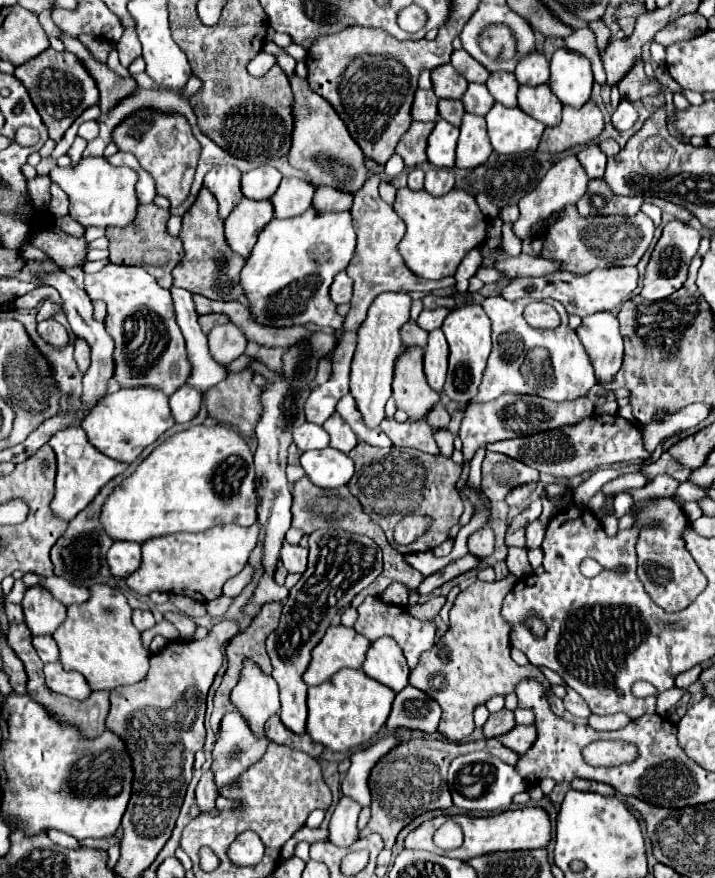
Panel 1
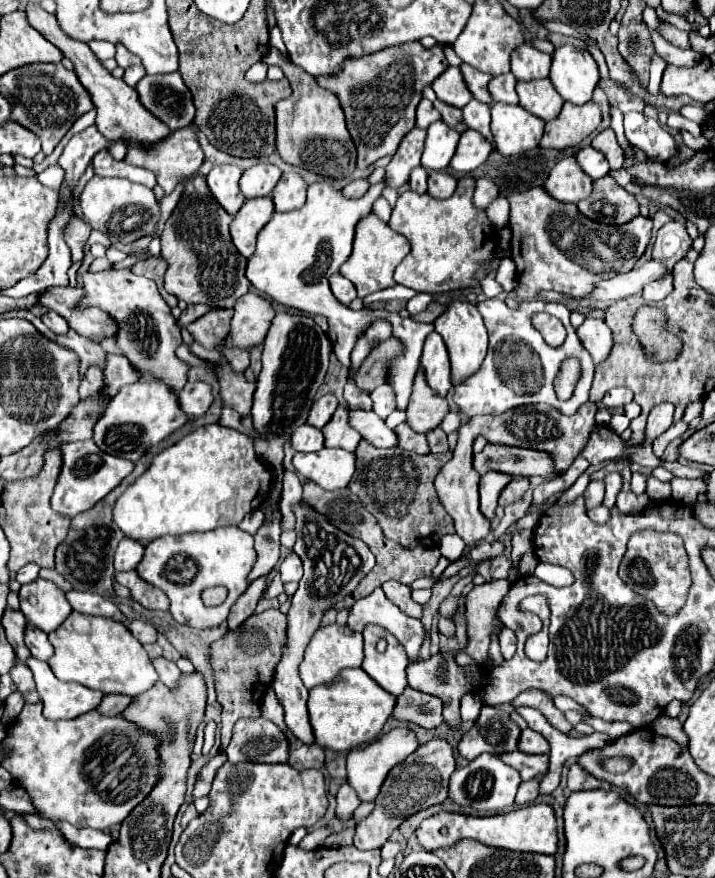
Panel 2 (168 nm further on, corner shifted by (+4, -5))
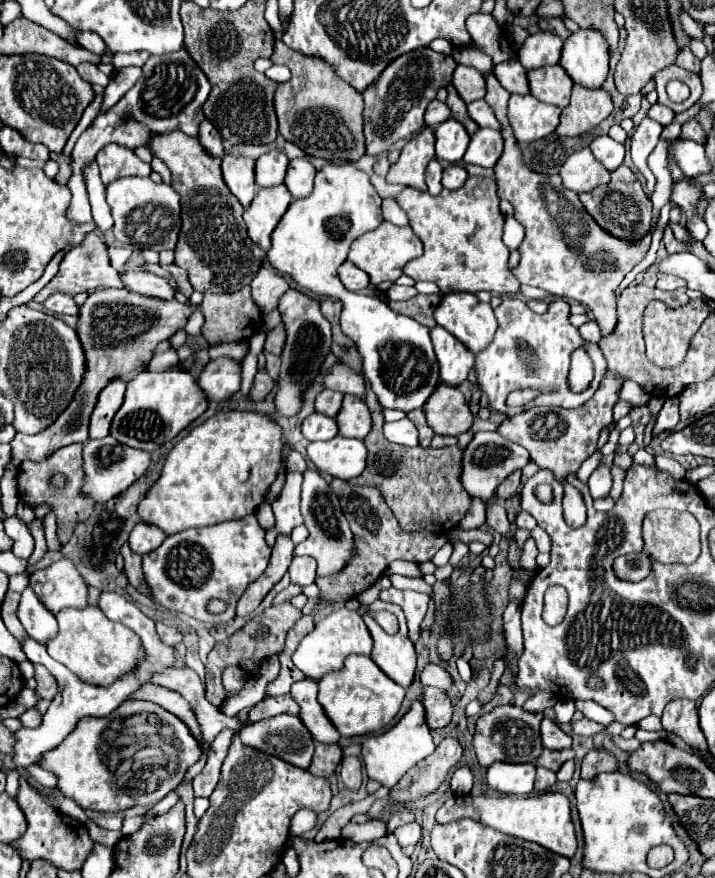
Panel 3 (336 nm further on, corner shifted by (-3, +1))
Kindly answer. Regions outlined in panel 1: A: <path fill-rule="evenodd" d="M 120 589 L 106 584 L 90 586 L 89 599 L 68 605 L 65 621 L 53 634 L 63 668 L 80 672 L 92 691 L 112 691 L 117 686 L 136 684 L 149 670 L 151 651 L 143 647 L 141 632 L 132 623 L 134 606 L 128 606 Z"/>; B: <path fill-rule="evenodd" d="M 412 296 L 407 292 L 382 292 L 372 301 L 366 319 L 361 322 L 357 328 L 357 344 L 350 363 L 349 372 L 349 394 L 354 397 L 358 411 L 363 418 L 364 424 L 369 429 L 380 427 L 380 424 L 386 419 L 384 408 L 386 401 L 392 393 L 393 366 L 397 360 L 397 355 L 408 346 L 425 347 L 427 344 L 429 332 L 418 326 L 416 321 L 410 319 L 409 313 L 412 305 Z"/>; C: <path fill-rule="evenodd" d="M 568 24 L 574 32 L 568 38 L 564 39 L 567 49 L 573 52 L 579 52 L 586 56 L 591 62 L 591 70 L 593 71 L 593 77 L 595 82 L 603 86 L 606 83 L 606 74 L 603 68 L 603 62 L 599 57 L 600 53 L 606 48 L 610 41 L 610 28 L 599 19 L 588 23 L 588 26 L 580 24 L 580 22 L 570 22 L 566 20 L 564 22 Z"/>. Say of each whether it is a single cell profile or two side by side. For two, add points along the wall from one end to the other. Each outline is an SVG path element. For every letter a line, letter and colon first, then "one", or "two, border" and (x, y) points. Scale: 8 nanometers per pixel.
A: one
B: two, border (409, 319), (399, 329), (404, 347)
C: two, border (587, 27), (595, 36), (597, 49), (600, 52)

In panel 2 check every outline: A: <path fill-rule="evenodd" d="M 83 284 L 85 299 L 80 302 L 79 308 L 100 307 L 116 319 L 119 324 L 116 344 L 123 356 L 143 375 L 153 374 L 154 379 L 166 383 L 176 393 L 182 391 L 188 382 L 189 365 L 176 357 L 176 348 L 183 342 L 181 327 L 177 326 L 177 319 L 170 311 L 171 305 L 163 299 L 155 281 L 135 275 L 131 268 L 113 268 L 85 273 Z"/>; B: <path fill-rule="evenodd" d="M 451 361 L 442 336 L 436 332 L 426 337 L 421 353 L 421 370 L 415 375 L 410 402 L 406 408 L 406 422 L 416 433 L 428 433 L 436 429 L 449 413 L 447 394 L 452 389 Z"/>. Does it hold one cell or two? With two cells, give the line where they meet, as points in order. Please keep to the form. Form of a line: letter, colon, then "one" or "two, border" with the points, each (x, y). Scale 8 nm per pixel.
A: one
B: two, border (421, 370), (424, 373), (427, 384), (437, 394), (443, 395), (446, 398)

